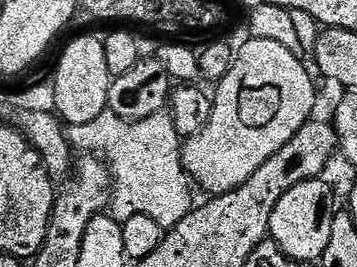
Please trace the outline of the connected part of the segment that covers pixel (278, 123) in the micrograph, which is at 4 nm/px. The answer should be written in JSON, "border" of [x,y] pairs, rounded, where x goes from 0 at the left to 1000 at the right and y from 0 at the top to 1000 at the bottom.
{"border":[[[706,139],[689,150],[678,176],[661,180],[636,288],[625,288],[594,345],[597,404],[580,483],[541,521],[515,524],[507,569],[521,655],[555,704],[563,697],[569,712],[588,715],[583,727],[597,738],[633,730],[639,715],[683,693],[737,614],[770,588],[770,573],[782,573],[782,558],[793,558],[793,543],[804,543],[804,528],[815,528],[815,513],[826,513],[826,498],[838,498],[838,483],[849,483],[854,461],[880,442],[888,341],[877,330],[863,258],[840,236],[846,225],[773,154]]]}

